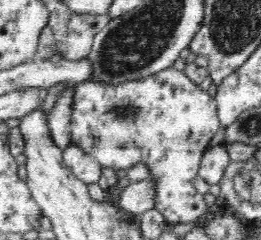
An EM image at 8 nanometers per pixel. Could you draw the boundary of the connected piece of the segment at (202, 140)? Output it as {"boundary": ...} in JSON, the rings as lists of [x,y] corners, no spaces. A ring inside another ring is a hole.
{"boundary":[[[175,68],[164,69],[156,75],[120,85],[100,83],[90,78],[74,84],[71,143],[96,158],[101,167],[128,170],[140,163],[147,165],[149,178],[153,179],[155,185],[155,209],[162,213],[167,224],[196,222],[206,216],[208,207],[203,195],[194,187],[193,180],[199,177],[200,161],[210,139],[222,127],[217,109],[215,97],[204,91],[200,84],[194,83],[183,71]]]}

